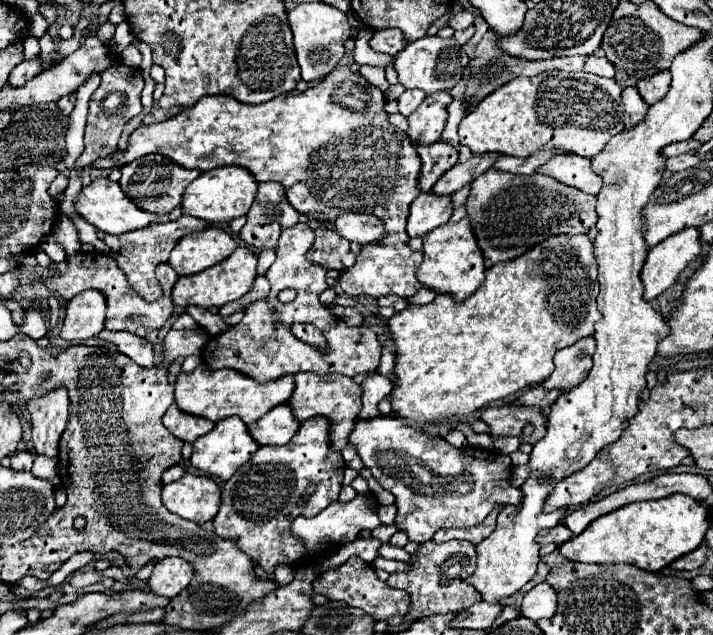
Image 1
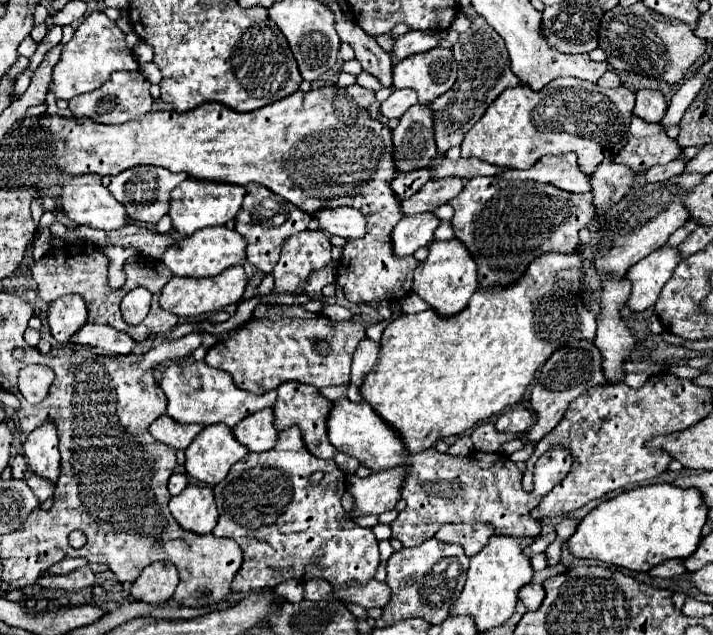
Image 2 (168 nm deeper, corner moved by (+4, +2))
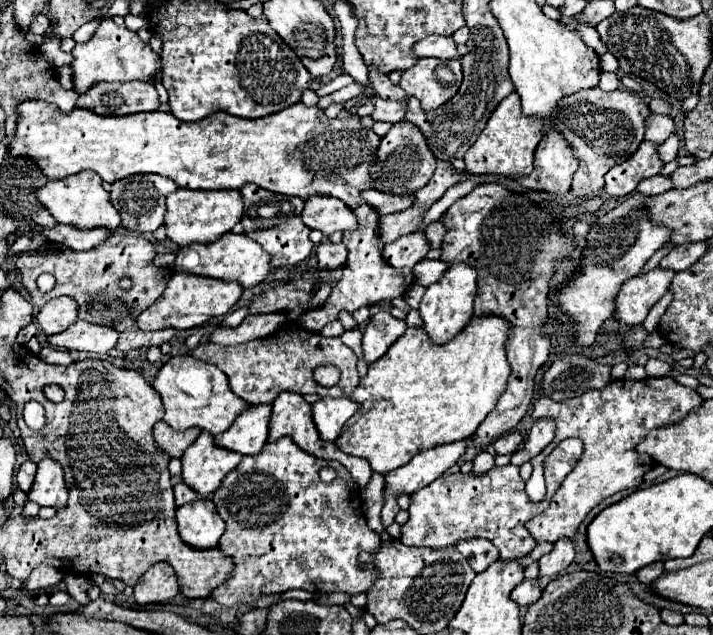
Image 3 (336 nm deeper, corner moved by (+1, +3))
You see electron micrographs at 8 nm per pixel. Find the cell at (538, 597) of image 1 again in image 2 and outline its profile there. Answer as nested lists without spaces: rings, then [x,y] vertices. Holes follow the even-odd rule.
[[[529,583],[519,591],[519,599],[525,603],[525,607],[529,611],[537,611],[545,599],[545,589],[543,589],[543,585]]]

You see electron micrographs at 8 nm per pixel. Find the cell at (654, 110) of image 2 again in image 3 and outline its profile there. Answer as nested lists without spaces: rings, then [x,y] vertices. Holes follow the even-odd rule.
[[[650,114],[646,118],[646,136],[644,140],[654,142],[656,146],[664,144],[668,136],[674,132],[674,122],[670,116],[660,116],[660,114]]]

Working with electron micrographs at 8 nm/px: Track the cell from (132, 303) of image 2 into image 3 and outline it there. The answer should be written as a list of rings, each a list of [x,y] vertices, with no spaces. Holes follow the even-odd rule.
[[[176,272],[164,290],[164,294],[138,316],[140,330],[188,330],[194,326],[202,326],[210,318],[224,316],[232,310],[232,306],[240,300],[242,288],[238,284],[222,284],[220,280],[206,280],[204,276],[190,276],[184,272]]]

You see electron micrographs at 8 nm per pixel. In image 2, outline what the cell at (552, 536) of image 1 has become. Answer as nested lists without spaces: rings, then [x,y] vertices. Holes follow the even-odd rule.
[[[547,533],[547,535],[539,535],[533,543],[531,543],[531,553],[543,553],[553,541],[555,541],[555,533]]]

